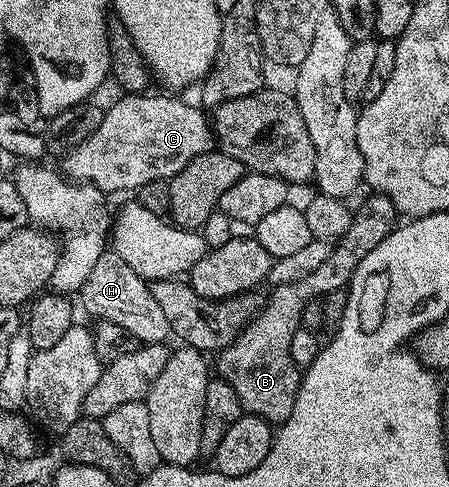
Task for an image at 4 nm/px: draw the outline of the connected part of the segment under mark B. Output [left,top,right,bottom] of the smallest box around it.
[219,193,398,425]

